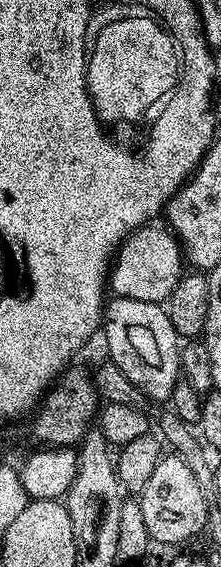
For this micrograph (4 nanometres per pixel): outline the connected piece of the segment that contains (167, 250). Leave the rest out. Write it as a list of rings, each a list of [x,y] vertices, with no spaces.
[[[165,226],[139,227],[124,240],[108,271],[108,287],[117,298],[165,304],[184,275],[184,252],[178,236]]]

